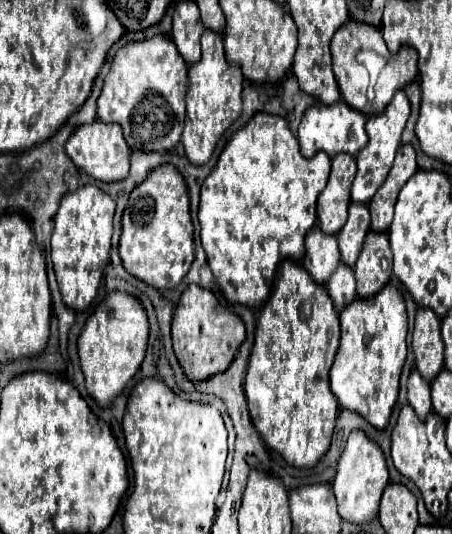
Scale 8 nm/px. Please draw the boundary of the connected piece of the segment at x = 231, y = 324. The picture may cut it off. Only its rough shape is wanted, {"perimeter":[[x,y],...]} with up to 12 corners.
{"perimeter":[[187,285],[173,351],[193,383],[219,375],[245,325],[213,291]]}

